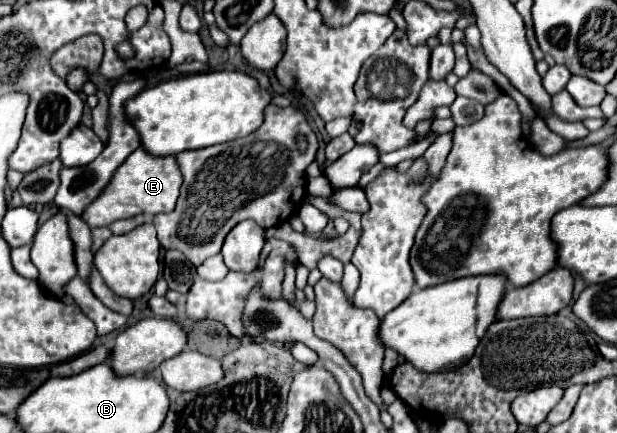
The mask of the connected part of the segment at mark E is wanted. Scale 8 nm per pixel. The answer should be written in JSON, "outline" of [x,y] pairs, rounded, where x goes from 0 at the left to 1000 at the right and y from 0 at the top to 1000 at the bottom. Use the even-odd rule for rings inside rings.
{"outline":[[[227,337],[188,393],[175,434],[165,443],[162,457],[156,457],[136,485],[133,503],[136,513],[143,513],[146,527],[159,527],[159,522],[175,522],[185,508],[198,508],[220,494],[253,499],[259,490],[279,490],[292,448],[292,430],[295,430],[295,397],[285,374],[285,360],[250,360]]]}

